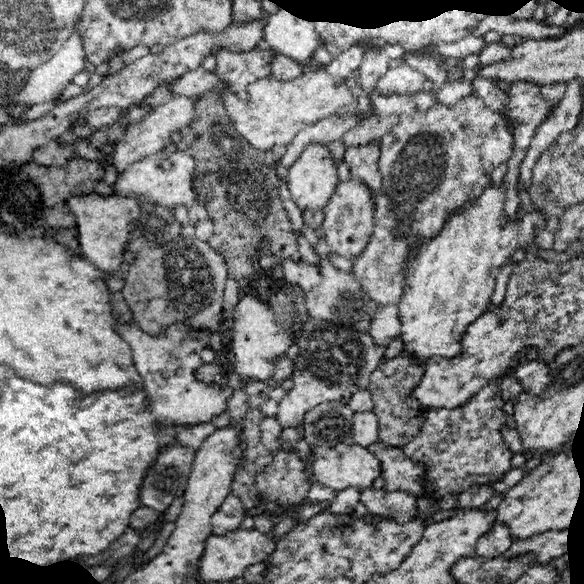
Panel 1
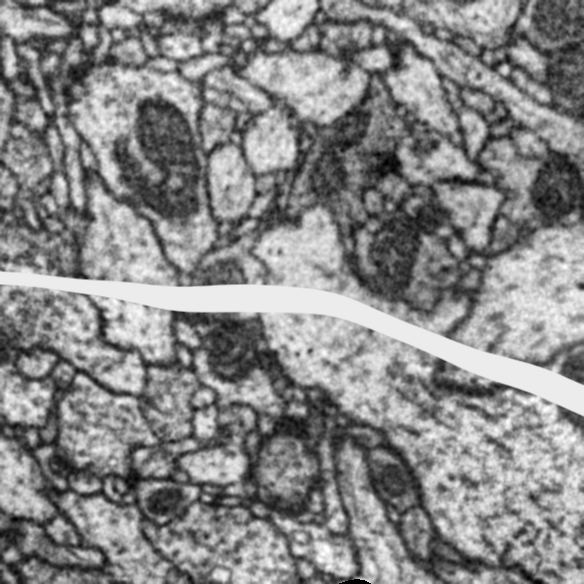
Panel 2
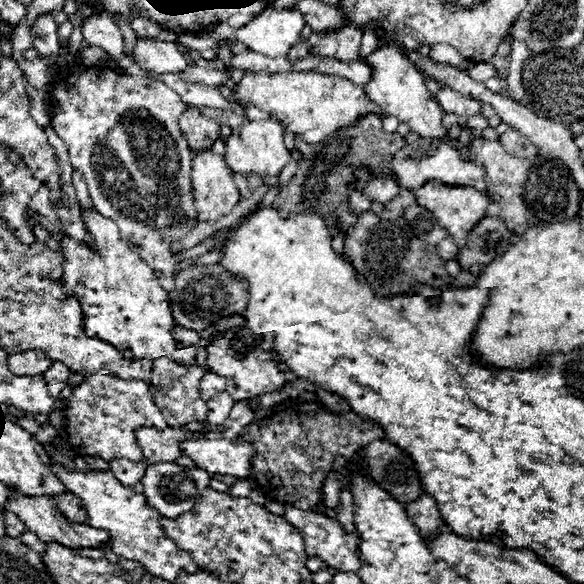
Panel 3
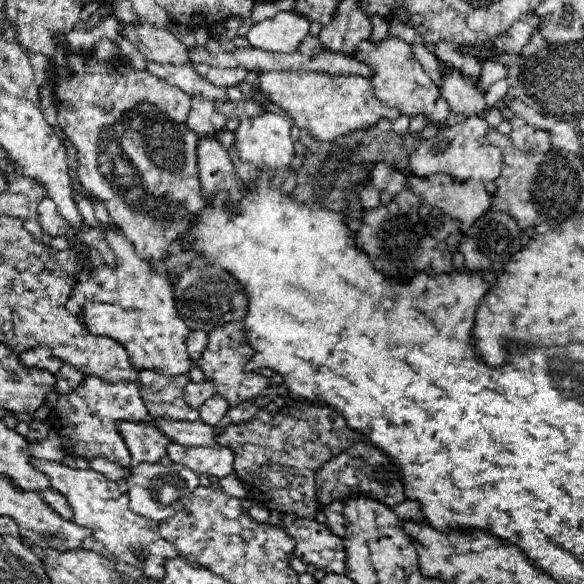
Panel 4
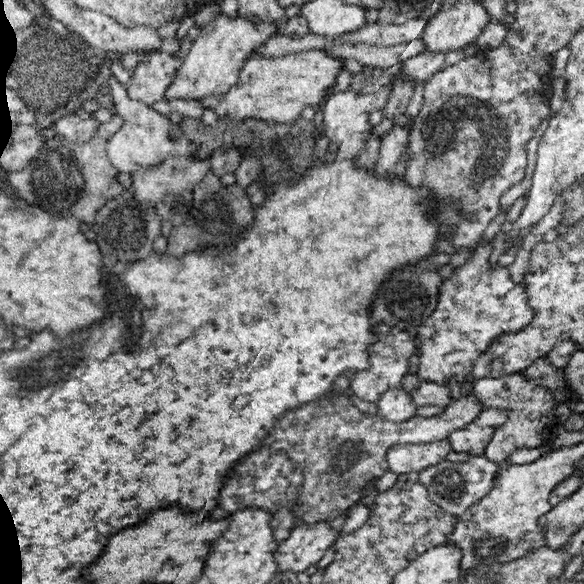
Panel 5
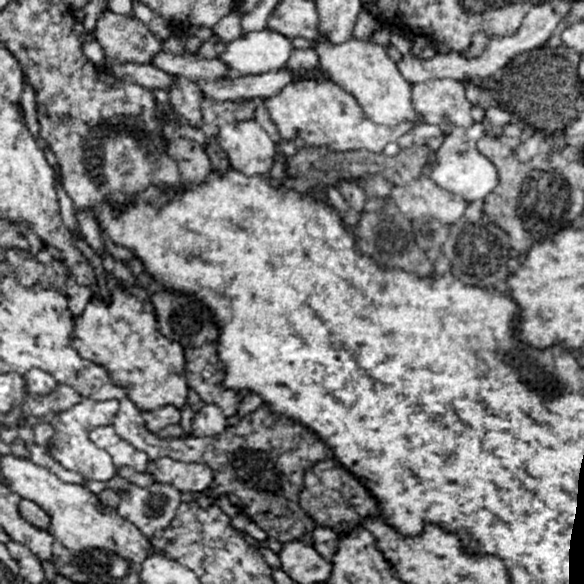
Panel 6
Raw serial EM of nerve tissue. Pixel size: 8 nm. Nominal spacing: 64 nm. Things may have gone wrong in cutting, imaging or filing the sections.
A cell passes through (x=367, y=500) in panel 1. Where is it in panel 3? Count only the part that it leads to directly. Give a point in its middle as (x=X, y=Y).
(x=172, y=489)

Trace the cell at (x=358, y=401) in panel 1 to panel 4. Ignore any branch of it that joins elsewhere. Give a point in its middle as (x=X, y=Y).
(x=196, y=394)

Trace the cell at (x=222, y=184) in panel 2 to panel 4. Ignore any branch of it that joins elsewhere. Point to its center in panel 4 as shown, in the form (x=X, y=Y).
(x=217, y=172)

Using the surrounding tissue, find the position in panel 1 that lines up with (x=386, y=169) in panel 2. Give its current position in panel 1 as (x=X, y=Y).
(x=195, y=188)

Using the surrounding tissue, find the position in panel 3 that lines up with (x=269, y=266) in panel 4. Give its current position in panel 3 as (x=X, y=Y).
(x=259, y=268)

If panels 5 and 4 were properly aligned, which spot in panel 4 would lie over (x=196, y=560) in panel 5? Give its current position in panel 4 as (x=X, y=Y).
(x=423, y=554)

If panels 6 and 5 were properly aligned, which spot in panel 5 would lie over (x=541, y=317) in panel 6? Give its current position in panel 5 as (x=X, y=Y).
(x=64, y=293)

